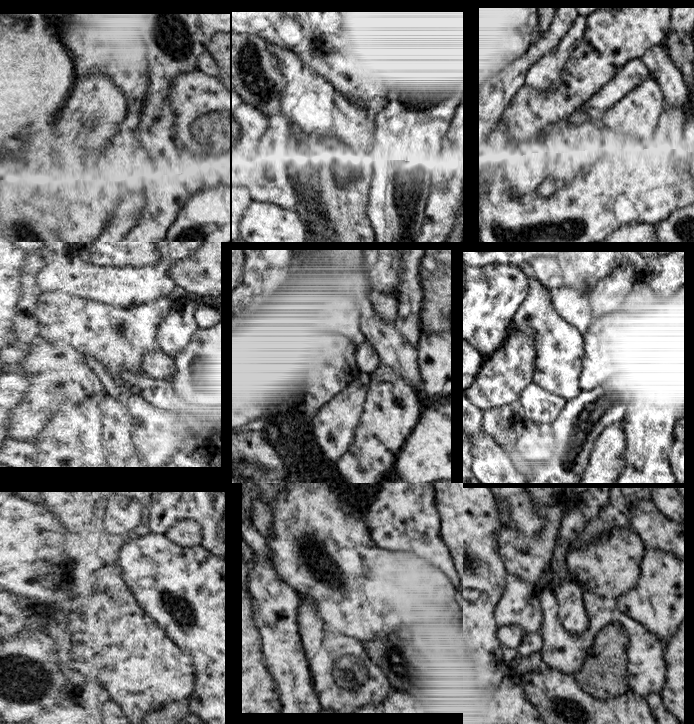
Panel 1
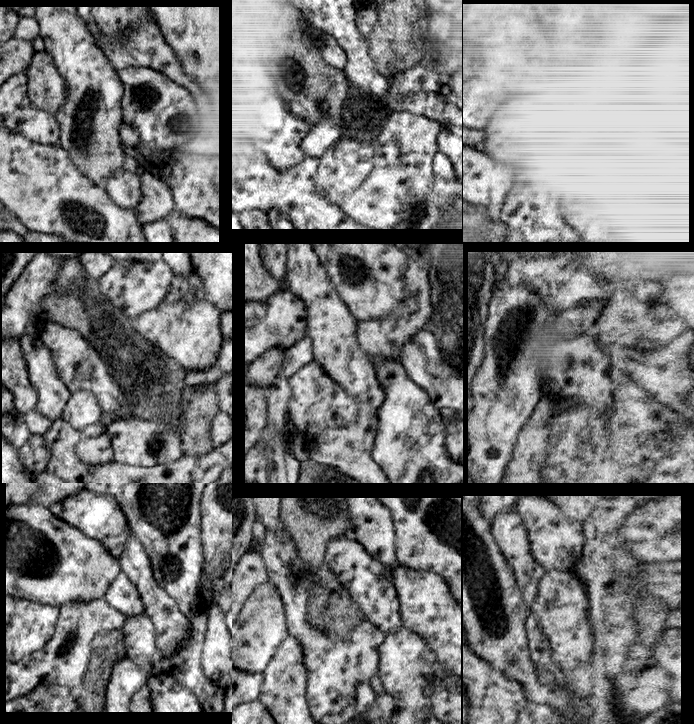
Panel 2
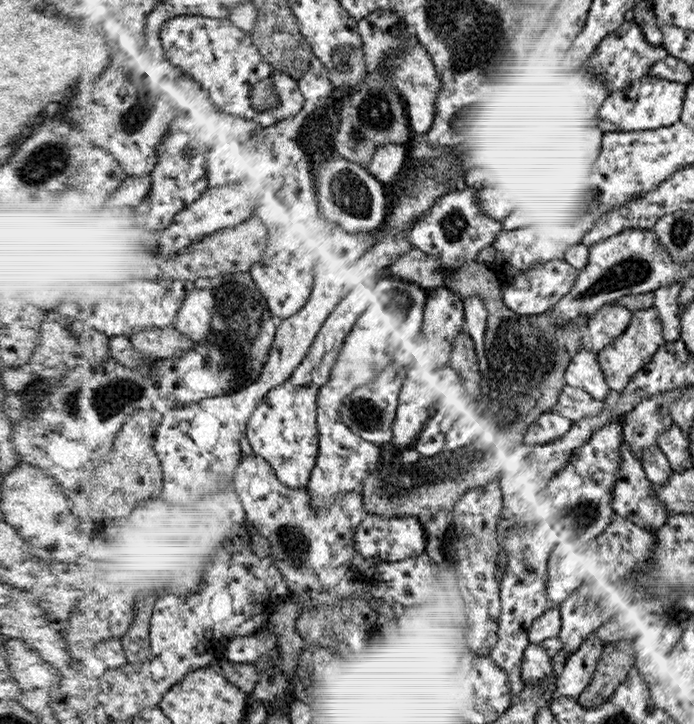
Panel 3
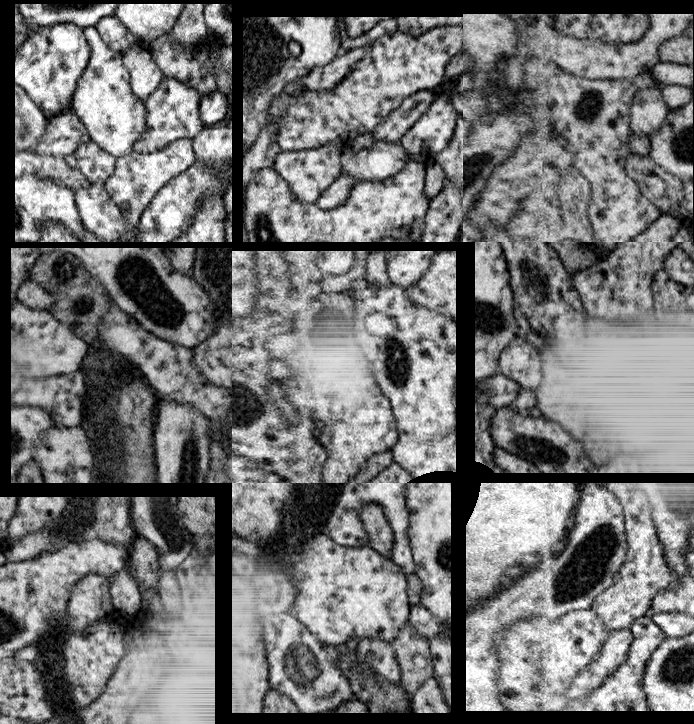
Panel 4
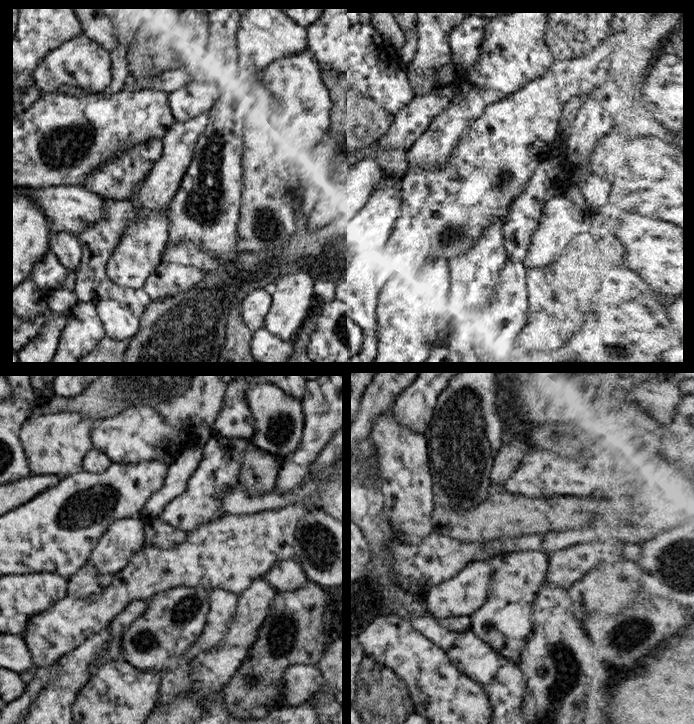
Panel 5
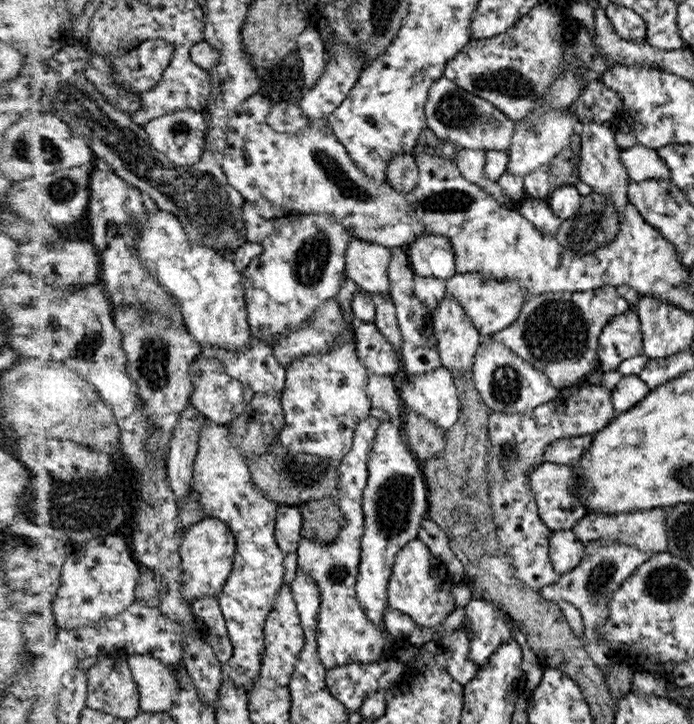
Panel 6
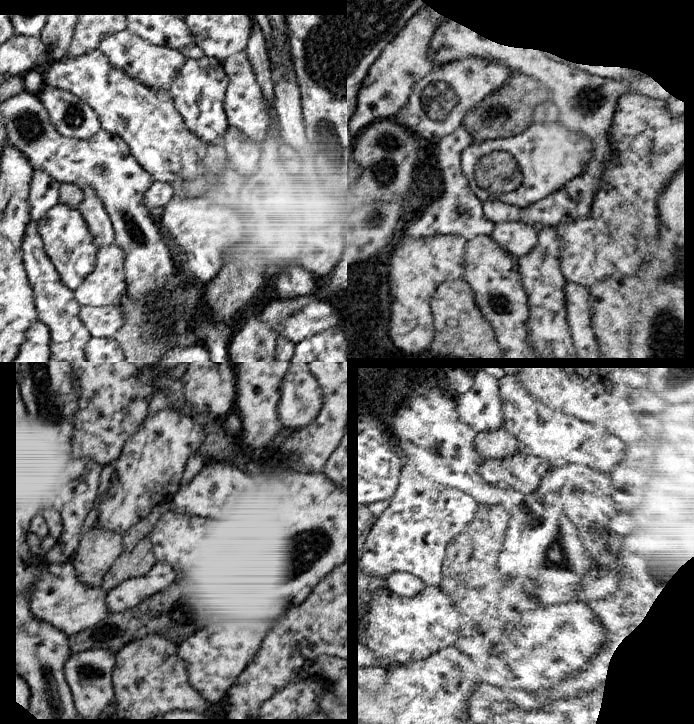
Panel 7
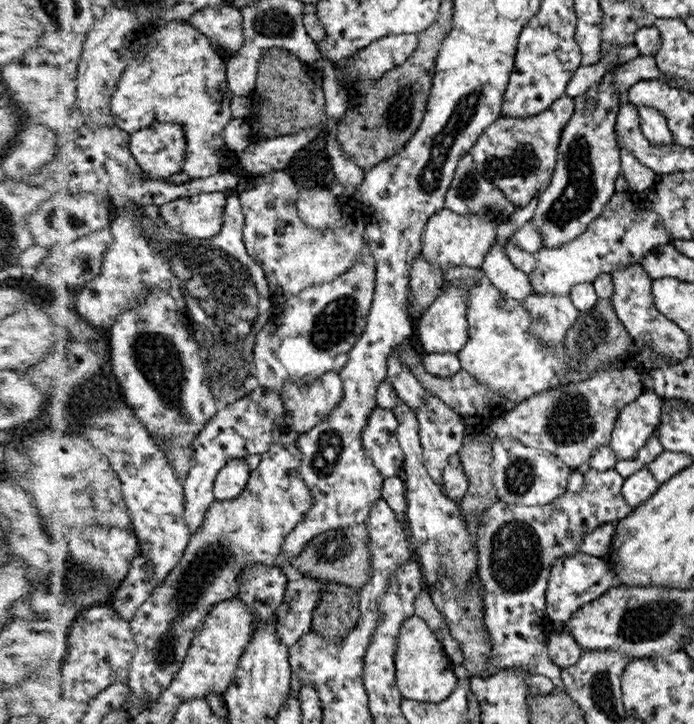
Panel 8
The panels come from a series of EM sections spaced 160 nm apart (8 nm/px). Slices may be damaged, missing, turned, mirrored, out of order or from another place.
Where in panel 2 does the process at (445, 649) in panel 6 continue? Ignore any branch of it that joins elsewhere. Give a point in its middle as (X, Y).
(158, 486)

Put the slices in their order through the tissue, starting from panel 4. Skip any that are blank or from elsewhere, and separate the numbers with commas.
4, 1, 7, 3, 5, 2, 8, 6

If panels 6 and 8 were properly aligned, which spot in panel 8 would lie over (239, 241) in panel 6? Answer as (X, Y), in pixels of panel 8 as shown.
(262, 317)

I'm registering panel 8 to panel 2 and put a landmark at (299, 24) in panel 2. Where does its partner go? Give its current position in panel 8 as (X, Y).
(375, 85)

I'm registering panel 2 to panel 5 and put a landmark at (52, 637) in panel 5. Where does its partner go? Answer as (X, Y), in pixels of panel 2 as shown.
(65, 83)

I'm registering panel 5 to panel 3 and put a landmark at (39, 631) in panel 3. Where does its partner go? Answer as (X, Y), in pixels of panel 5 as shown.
(668, 140)

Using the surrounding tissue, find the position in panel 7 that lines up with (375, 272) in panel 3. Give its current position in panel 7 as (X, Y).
(322, 290)

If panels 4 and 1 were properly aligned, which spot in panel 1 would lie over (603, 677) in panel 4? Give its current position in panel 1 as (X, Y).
(124, 241)

